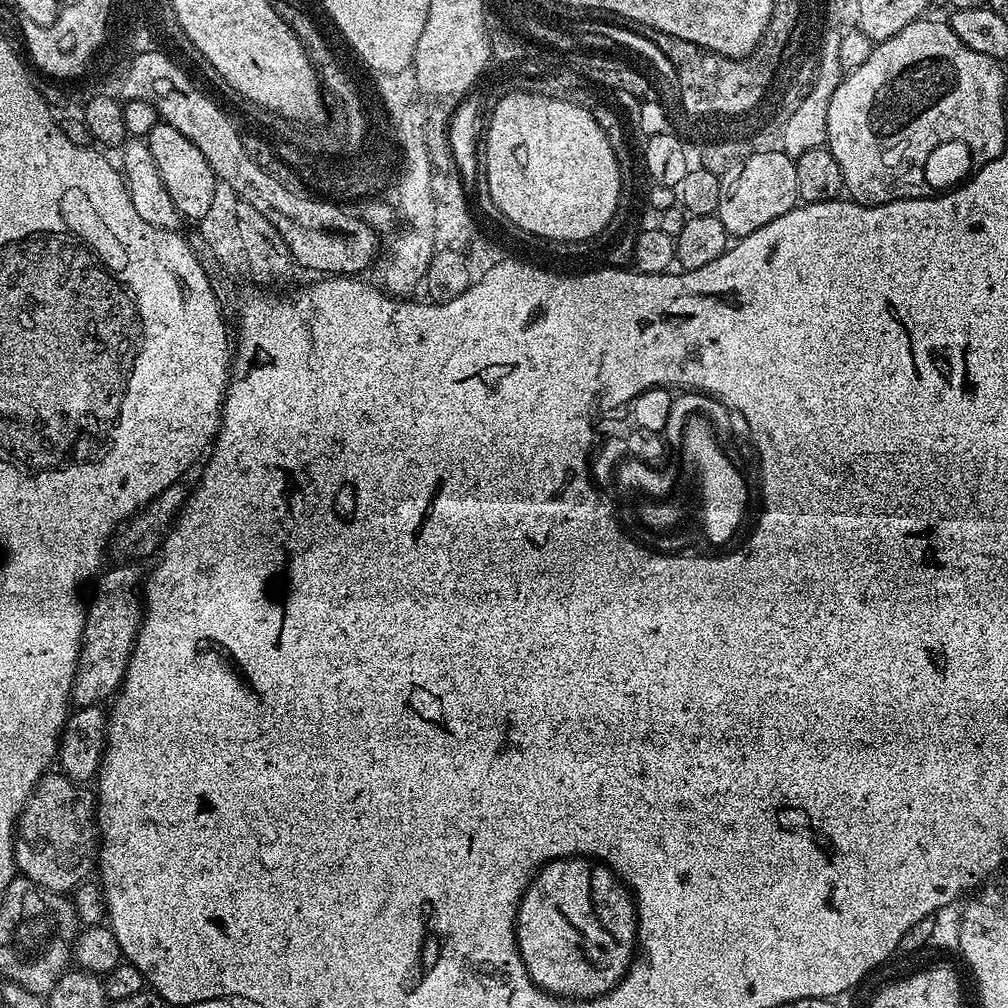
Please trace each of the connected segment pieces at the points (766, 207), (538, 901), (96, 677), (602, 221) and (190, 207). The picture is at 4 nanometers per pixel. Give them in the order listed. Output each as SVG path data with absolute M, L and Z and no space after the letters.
M754 153L720 177L716 216L726 226L729 237L739 238L762 230L774 218L782 218L782 214L797 207L799 200L795 159L785 153Z
M578 860L552 864L532 884L528 900L520 900L520 948L524 948L524 960L528 960L532 976L552 992L582 992L582 970L576 965L576 875L581 870Z
M120 562L117 568L105 567L95 581L96 588L91 595L96 604L92 604L92 616L88 616L88 636L84 636L84 664L80 664L80 680L76 680L76 700L84 700L84 704L88 704L88 700L96 700L96 692L100 692L101 697L104 692L114 692L112 688L118 690L116 680L120 680L120 672L124 672L128 644L132 644L132 632L136 632L136 600L141 595L138 589L142 584L142 572L140 576L135 567L137 565L132 562Z
M501 95L501 100L497 102L496 109L492 112L492 117L487 117L486 131L482 136L482 179L489 183L490 198L494 205L510 220L524 231L530 234L541 236L544 239L571 240L573 242L588 242L599 237L605 231L607 224L615 214L616 207L622 195L620 181L622 175L618 162L615 160L614 152L610 148L607 136L601 130L598 121L592 117L591 111L583 103L572 103L561 101L559 103L551 100L540 100L536 97Z
M159 123L150 130L146 137L146 143L153 156L154 165L158 168L162 183L166 191L174 200L174 206L180 212L181 217L188 216L193 222L199 222L204 215L210 214L210 206L214 205L215 194L218 191L218 181L210 163L198 150L194 143L190 142L184 134L166 123Z

